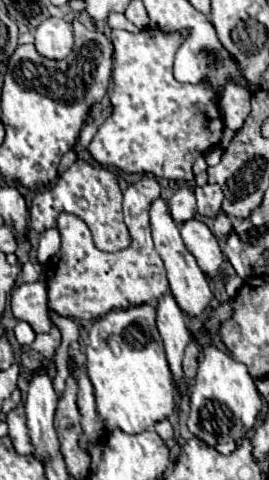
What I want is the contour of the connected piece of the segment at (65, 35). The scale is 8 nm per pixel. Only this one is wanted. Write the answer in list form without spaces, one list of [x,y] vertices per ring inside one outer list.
[[[47,18],[35,30],[35,48],[45,58],[65,58],[73,48],[73,26],[63,18]]]

